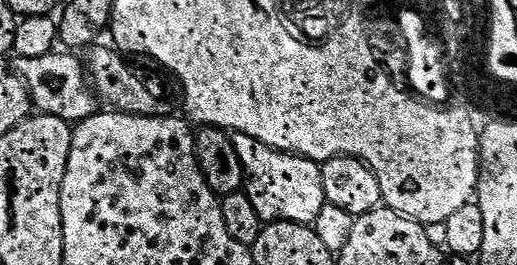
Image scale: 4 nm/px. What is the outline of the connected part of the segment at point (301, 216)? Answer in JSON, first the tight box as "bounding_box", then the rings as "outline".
{"bounding_box":[232,133,327,225],"outline":[[[241,133],[235,134],[232,142],[236,153],[242,158],[246,178],[245,194],[250,196],[256,213],[260,213],[263,221],[285,221],[307,225],[316,223],[321,210],[327,204],[319,164],[304,158],[303,155],[275,151],[274,148]]]}

